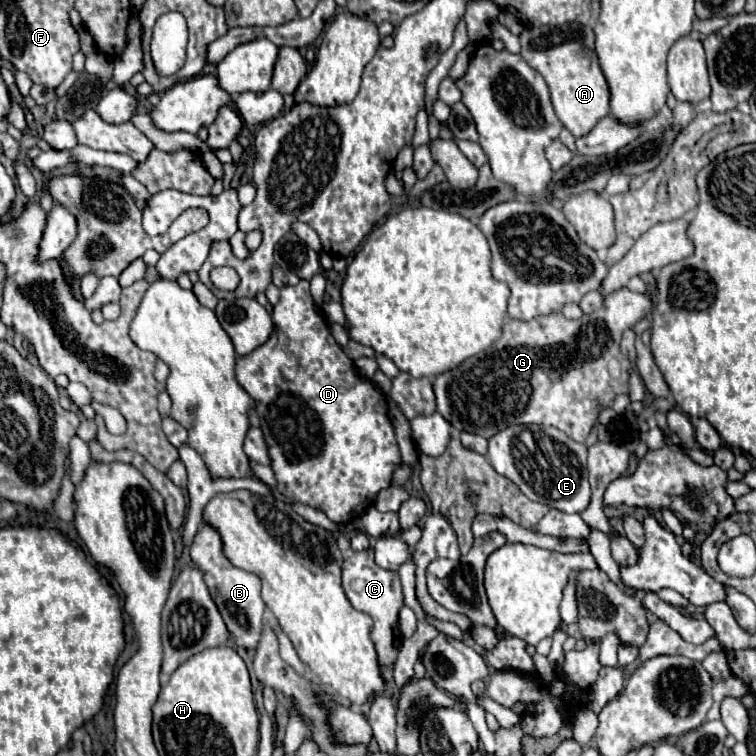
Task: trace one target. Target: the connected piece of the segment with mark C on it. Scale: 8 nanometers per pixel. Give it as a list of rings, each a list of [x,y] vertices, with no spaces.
[[[358,551],[346,557],[344,561],[344,571],[342,571],[342,585],[346,591],[348,601],[352,603],[354,609],[366,611],[374,619],[374,629],[372,629],[372,641],[378,651],[378,661],[380,665],[392,665],[398,657],[400,645],[402,645],[402,633],[398,627],[398,611],[404,605],[404,595],[402,595],[402,585],[400,577],[396,571],[380,569],[374,563],[374,551]]]

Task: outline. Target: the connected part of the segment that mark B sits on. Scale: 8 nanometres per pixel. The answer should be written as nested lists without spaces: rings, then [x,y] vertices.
[[[204,523],[198,529],[194,543],[190,547],[190,557],[192,557],[192,563],[204,573],[204,583],[206,583],[230,635],[236,639],[238,647],[256,649],[260,633],[262,633],[262,613],[266,607],[260,597],[260,579],[254,573],[234,567],[228,561],[228,557],[224,555],[224,549],[222,549],[220,533],[208,523]]]

